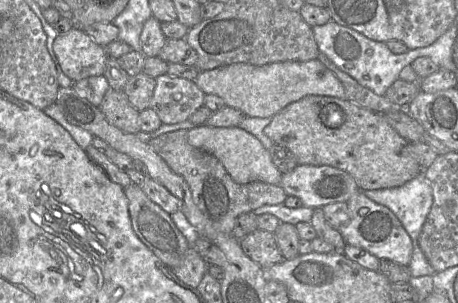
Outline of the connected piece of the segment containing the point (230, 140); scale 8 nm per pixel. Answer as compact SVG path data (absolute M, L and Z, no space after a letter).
M198 125L187 131L190 145L217 157L232 179L239 184L254 181L279 185L282 173L274 165L270 151L252 134L237 127L213 127Z

